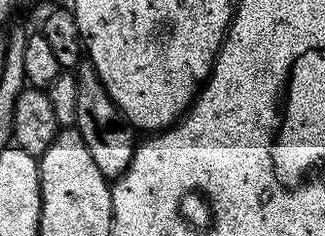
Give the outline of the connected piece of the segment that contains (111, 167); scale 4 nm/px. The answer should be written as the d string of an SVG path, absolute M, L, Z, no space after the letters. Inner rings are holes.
M86 59L79 64L74 79L74 117L73 128L84 135L84 143L88 143L88 152L100 167L100 175L107 179L117 179L124 175L124 171L132 163L136 148L136 130L128 118L122 114L120 107L112 103L112 95L100 83L100 75L90 60Z

